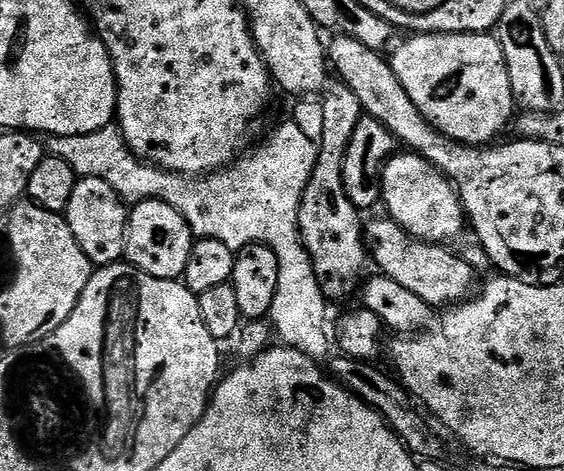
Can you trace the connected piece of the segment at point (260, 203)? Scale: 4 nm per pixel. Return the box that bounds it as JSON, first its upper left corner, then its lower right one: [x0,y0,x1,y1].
[46,98,330,362]

